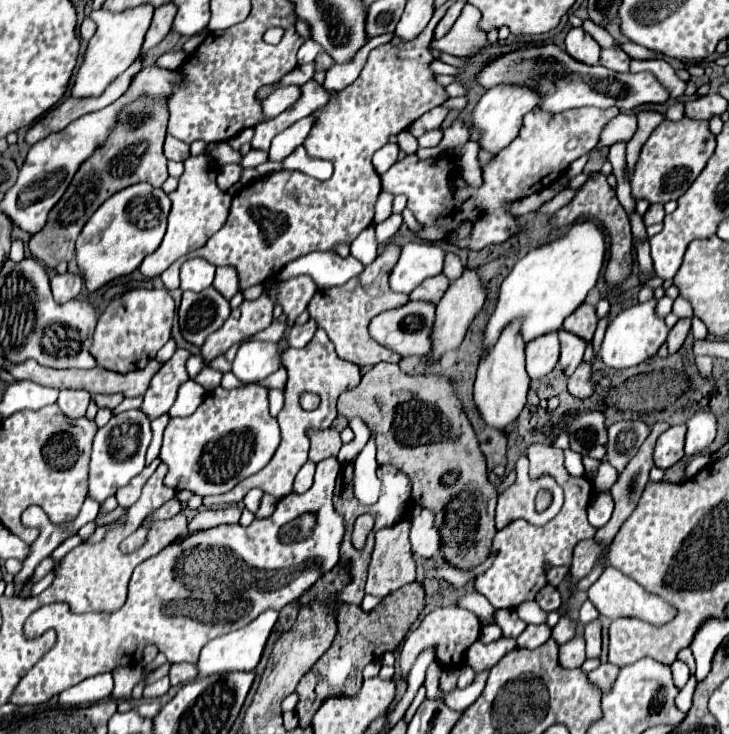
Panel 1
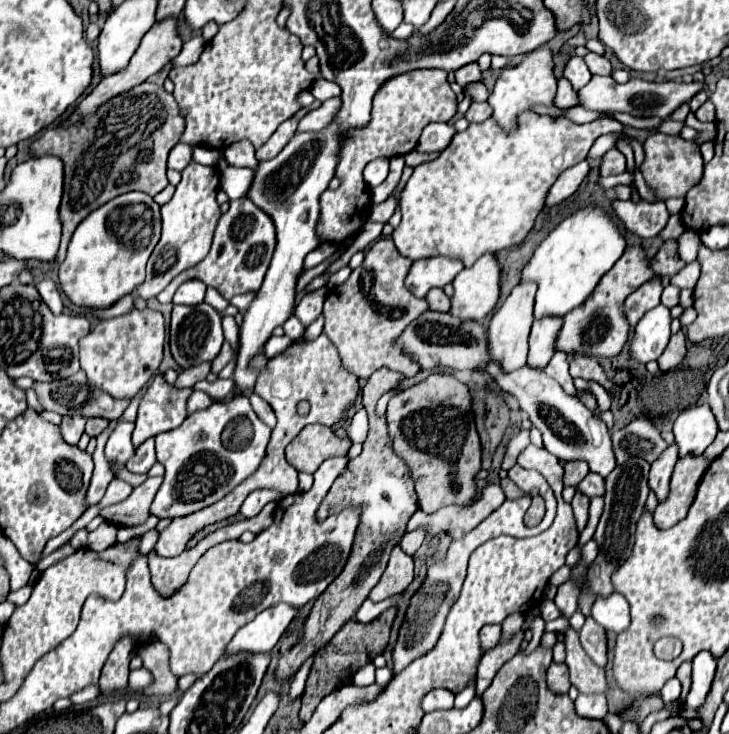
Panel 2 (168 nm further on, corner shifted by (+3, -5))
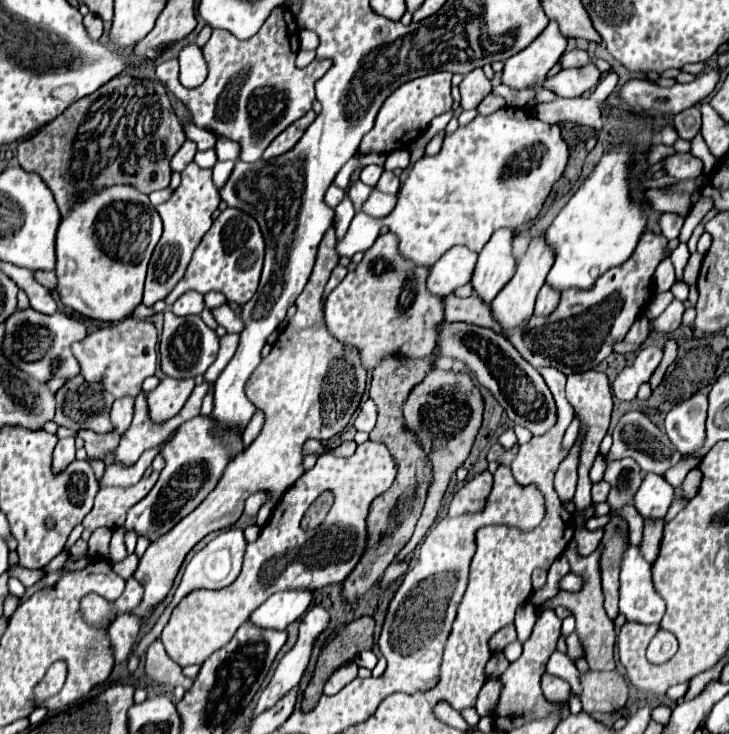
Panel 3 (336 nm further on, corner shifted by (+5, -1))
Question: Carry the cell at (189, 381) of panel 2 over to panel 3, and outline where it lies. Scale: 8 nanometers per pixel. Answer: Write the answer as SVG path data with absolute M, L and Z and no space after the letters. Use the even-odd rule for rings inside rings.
M165 376L159 382L159 386L155 390L151 390L147 396L151 418L155 422L163 422L163 420L175 416L181 410L181 406L185 404L185 400L189 398L193 386L195 386L193 378L177 380L177 378ZM173 400L179 400L179 402L173 402Z

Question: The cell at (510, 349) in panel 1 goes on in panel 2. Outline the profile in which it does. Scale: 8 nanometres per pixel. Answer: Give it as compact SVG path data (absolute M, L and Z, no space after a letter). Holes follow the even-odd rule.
M519 282L507 300L495 310L489 322L489 352L493 360L499 360L503 370L517 370L525 366L529 352L529 330L533 322L533 304L535 304L535 282Z

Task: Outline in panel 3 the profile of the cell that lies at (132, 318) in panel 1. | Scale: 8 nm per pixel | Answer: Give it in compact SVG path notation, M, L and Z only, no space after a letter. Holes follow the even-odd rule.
M135 316L123 318L117 324L107 324L87 338L73 342L73 354L81 364L81 374L87 382L101 382L107 392L115 398L131 396L135 398L141 392L141 384L147 376L153 376L159 362L159 336L151 320L139 320Z

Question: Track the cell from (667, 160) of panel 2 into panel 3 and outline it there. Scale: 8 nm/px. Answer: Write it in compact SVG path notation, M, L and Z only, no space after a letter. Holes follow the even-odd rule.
M675 152L667 158L663 158L663 172L665 172L665 176L671 176L675 180L695 178L703 172L703 162L699 158L695 158L691 152L687 152L687 154Z

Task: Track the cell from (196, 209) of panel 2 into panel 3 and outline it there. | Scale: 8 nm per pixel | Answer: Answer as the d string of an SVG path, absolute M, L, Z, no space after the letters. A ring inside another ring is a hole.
M191 162L181 172L181 184L173 192L173 196L167 202L157 206L157 212L163 220L163 236L153 250L153 258L149 260L145 294L143 294L145 306L153 306L157 300L163 300L173 290L173 286L183 278L195 248L199 246L203 234L211 228L211 222L213 222L211 216L217 210L219 202L221 202L221 196L211 180L211 170L203 170L195 162Z

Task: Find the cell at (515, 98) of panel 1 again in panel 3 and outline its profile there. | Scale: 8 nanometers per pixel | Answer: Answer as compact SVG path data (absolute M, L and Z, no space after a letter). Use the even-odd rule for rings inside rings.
M549 22L549 26L525 50L505 62L501 72L503 84L513 90L539 88L545 82L547 72L561 58L565 46L567 38L559 32L557 22Z

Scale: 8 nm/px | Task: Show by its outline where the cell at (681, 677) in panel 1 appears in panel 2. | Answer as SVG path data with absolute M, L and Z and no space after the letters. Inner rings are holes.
M671 678L671 680L661 688L661 698L663 698L665 704L679 700L679 694L681 694L681 682L679 682L677 678Z

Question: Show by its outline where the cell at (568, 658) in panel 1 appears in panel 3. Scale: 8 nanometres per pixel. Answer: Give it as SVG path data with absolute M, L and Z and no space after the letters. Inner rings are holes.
M549 672L543 674L541 678L541 688L543 688L543 694L549 702L561 702L561 700L567 700L569 694L571 694L571 686L569 682L565 682L563 678L559 676L553 676Z

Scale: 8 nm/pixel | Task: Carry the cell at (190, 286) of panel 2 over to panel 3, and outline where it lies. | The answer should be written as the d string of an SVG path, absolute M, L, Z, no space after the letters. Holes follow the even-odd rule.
M195 290L185 292L185 294L183 294L181 298L177 298L177 302L171 306L171 310L173 310L175 314L181 314L181 316L185 316L185 314L201 314L203 308L205 308L205 304L203 304L203 294L195 292Z

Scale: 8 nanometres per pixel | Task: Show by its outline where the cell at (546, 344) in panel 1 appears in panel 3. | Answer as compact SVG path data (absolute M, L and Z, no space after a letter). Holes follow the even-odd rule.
M543 286L537 296L535 316L549 316L551 312L555 312L559 306L559 298L561 298L561 294L553 294L553 290L549 290L549 286Z

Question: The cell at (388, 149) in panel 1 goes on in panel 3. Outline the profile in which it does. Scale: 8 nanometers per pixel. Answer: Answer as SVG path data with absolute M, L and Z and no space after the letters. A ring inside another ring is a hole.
M375 164L365 166L361 170L361 182L365 182L367 186L375 186L377 180L379 180L379 176L381 176L381 172L383 172L383 166L375 166Z

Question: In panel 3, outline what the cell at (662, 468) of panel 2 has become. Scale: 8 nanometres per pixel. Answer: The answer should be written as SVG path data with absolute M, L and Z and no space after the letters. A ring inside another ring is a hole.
M647 474L635 494L635 508L643 518L663 518L673 500L675 488L663 474Z

